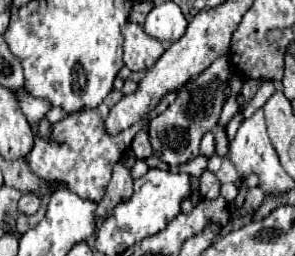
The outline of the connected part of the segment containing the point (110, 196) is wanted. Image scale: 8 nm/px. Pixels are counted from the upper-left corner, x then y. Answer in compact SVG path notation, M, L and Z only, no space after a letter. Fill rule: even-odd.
M117 162L117 166L113 168L113 178L111 178L111 182L107 186L107 192L105 192L103 200L97 206L97 218L99 220L109 218L111 210L117 204L125 202L127 198L131 198L131 194L133 194L133 178L131 178L131 172L121 162Z

